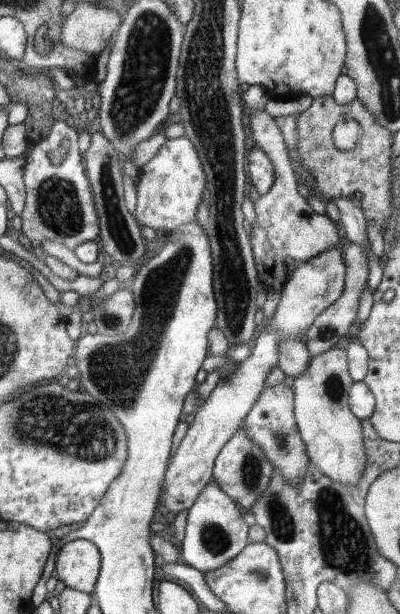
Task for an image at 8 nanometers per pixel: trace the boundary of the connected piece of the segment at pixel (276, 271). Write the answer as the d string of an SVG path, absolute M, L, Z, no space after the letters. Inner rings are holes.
M265 109L252 112L250 116L252 139L272 162L274 183L270 191L261 194L254 201L256 218L251 225L249 238L253 256L256 262L256 271L259 284L267 294L281 293L286 286L288 273L285 259L292 257L297 263L307 262L311 257L330 248L336 248L340 234L338 225L326 214L318 214L312 210L307 198L298 194L296 174L291 166L287 147L279 128L279 121L273 118Z

